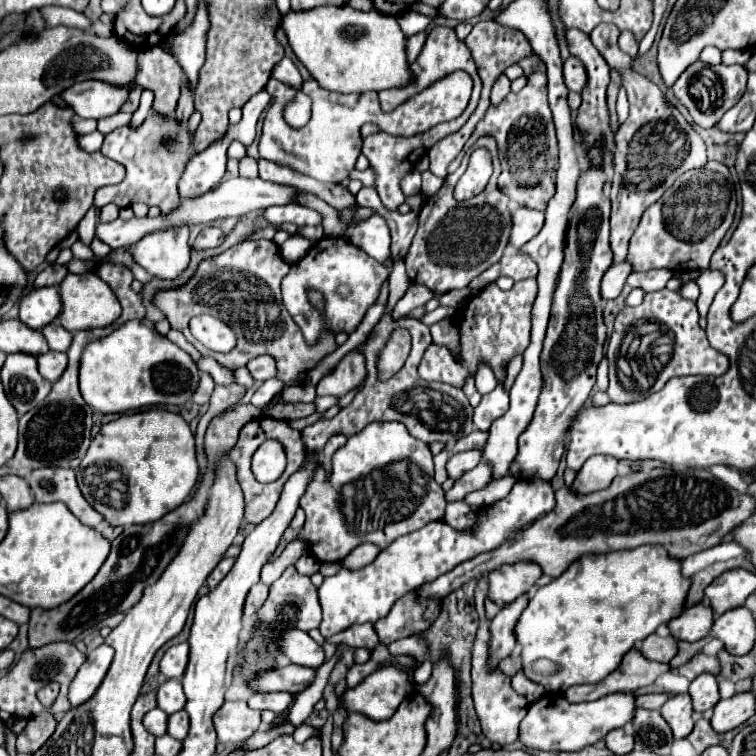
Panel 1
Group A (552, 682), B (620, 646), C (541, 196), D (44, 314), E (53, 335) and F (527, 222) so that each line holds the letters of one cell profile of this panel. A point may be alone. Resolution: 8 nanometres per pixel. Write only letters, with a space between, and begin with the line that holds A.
A B
C
D
E
F

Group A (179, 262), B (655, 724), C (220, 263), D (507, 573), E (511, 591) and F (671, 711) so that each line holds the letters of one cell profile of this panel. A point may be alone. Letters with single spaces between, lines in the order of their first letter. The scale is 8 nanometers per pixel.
A
B
C
D E
F

